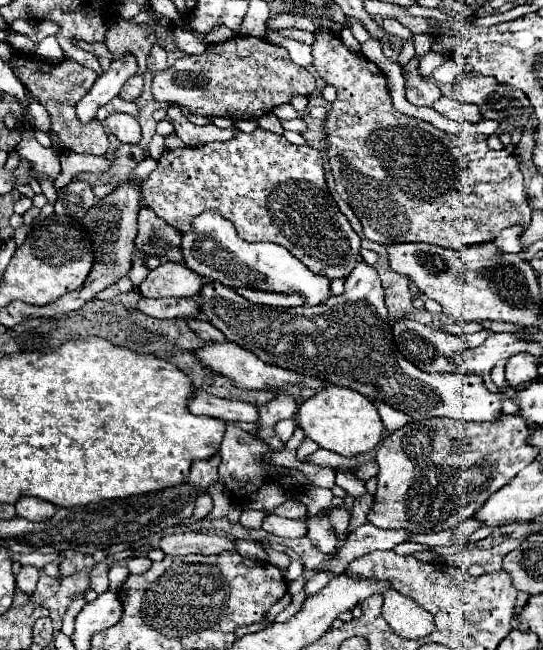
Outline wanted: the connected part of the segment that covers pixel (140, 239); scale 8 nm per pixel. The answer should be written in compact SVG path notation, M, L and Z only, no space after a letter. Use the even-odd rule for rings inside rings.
M141 208L137 212L137 240L135 244L147 254L165 256L165 260L183 262L181 256L181 234L173 226L169 226L165 220L157 218L151 208Z

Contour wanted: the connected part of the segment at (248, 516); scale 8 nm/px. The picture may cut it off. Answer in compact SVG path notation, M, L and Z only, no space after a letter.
M245 508L241 513L240 523L249 529L260 529L263 518L265 518L265 512L248 512L248 509Z

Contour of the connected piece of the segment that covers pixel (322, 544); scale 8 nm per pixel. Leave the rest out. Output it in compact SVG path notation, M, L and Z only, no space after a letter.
M309 516L307 518L307 538L325 554L333 556L337 552L337 538L327 516Z

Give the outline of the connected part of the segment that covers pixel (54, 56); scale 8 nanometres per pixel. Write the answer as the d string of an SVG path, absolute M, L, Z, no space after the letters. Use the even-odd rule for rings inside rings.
M47 36L35 50L35 54L41 58L41 60L49 60L49 62L61 62L65 58L65 54L61 52L61 46L57 44L57 38L55 36Z

